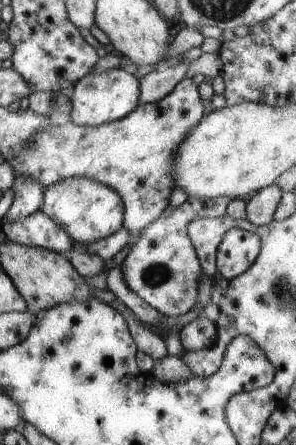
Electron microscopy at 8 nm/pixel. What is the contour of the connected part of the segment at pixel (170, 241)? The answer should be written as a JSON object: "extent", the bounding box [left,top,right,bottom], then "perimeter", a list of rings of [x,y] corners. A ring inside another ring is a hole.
{"extent":[120,197,227,317],"perimeter":[[[188,197],[180,205],[169,204],[149,226],[140,230],[141,236],[126,253],[120,270],[129,290],[165,317],[182,317],[198,300],[198,288],[204,275],[188,226],[198,217],[212,219],[226,214],[227,197]]]}

